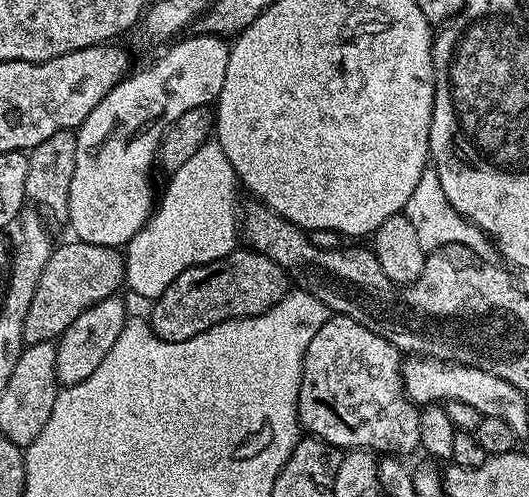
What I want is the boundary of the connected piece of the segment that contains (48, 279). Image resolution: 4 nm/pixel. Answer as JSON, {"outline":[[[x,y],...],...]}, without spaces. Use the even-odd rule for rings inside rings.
{"outline":[[[71,239],[68,245],[56,244],[51,250],[49,263],[41,271],[41,283],[33,291],[33,303],[29,303],[29,315],[25,315],[23,340],[27,345],[51,341],[89,307],[101,303],[101,299],[114,297],[120,292],[127,276],[124,254],[113,247],[101,247]]]}

